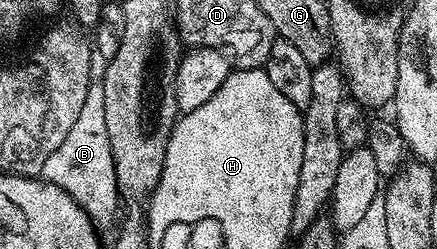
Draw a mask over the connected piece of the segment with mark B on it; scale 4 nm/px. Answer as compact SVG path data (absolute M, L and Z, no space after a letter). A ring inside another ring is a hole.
M90 82L87 101L83 101L83 110L80 111L75 125L71 125L67 138L59 144L59 149L55 149L51 157L47 157L40 174L46 183L53 183L68 193L88 213L94 227L104 229L114 226L119 215L119 196L100 82Z

